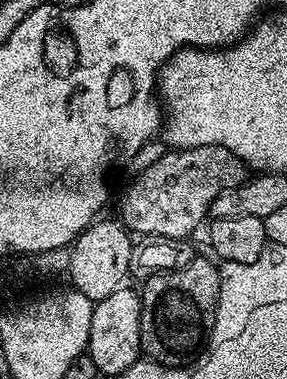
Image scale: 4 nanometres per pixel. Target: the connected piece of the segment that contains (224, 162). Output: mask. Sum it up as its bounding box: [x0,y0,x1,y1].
[119,146,250,238]

